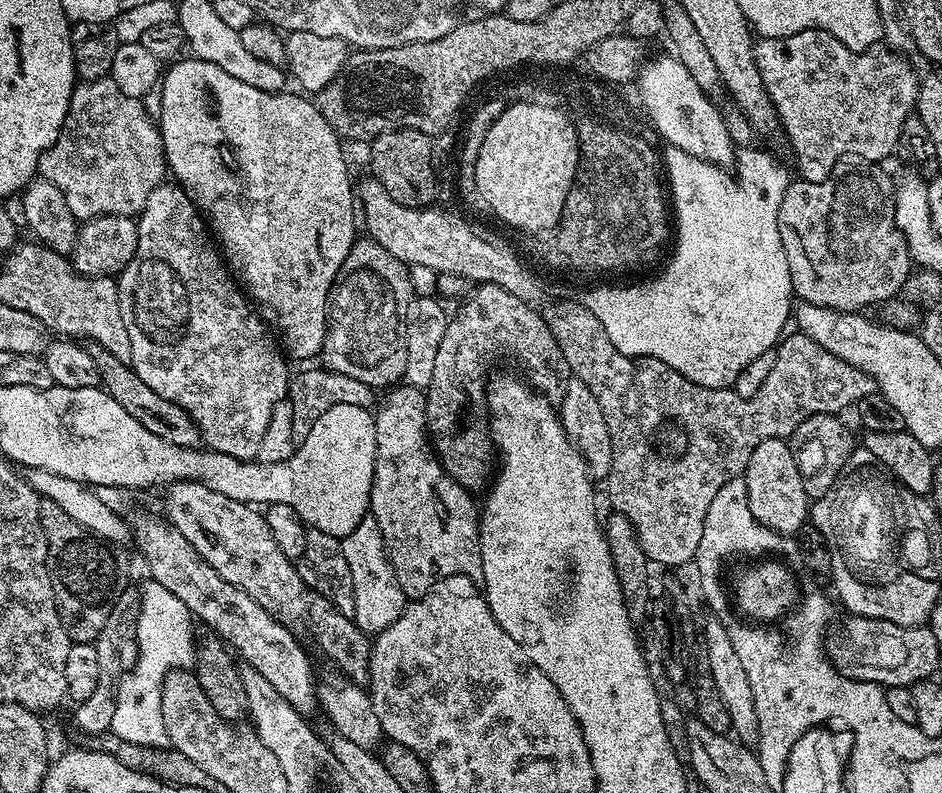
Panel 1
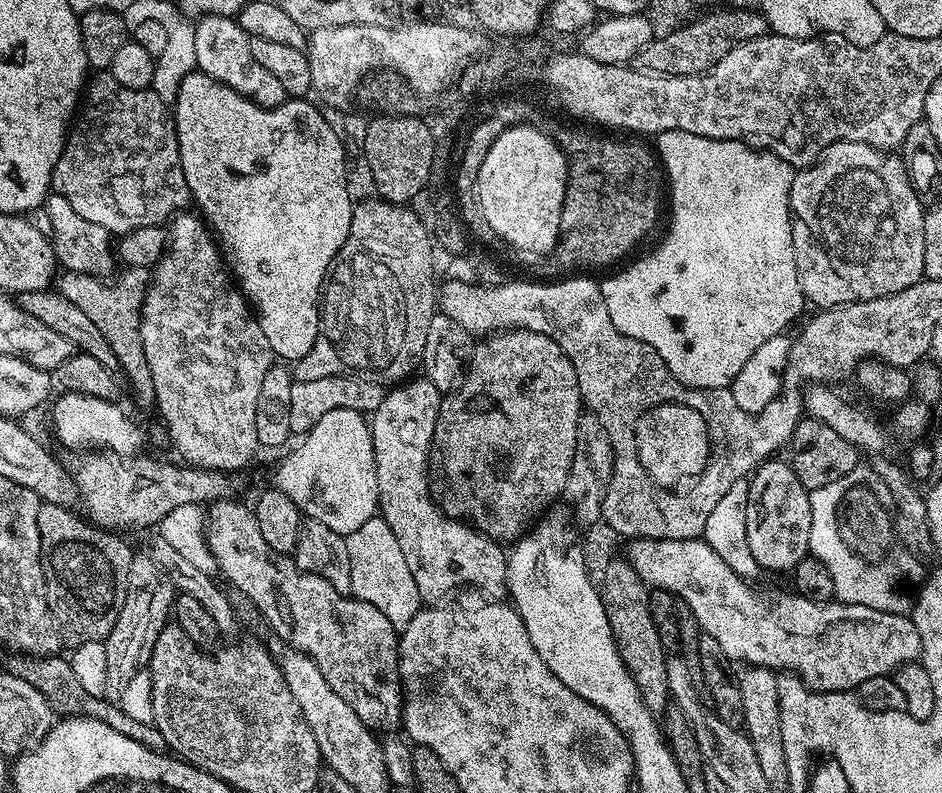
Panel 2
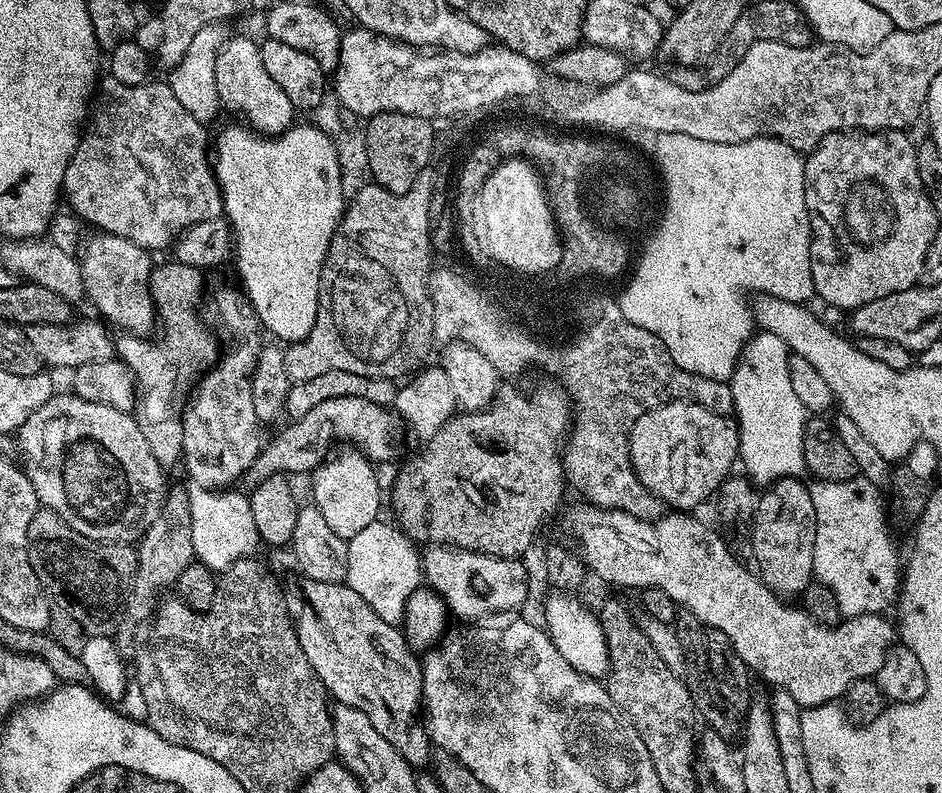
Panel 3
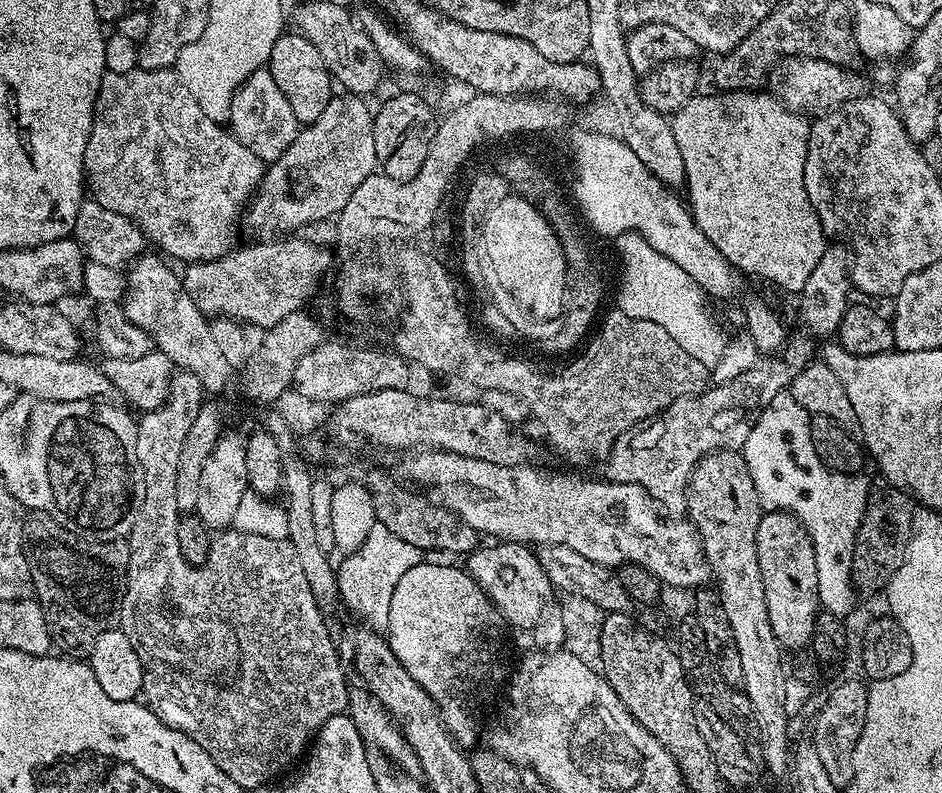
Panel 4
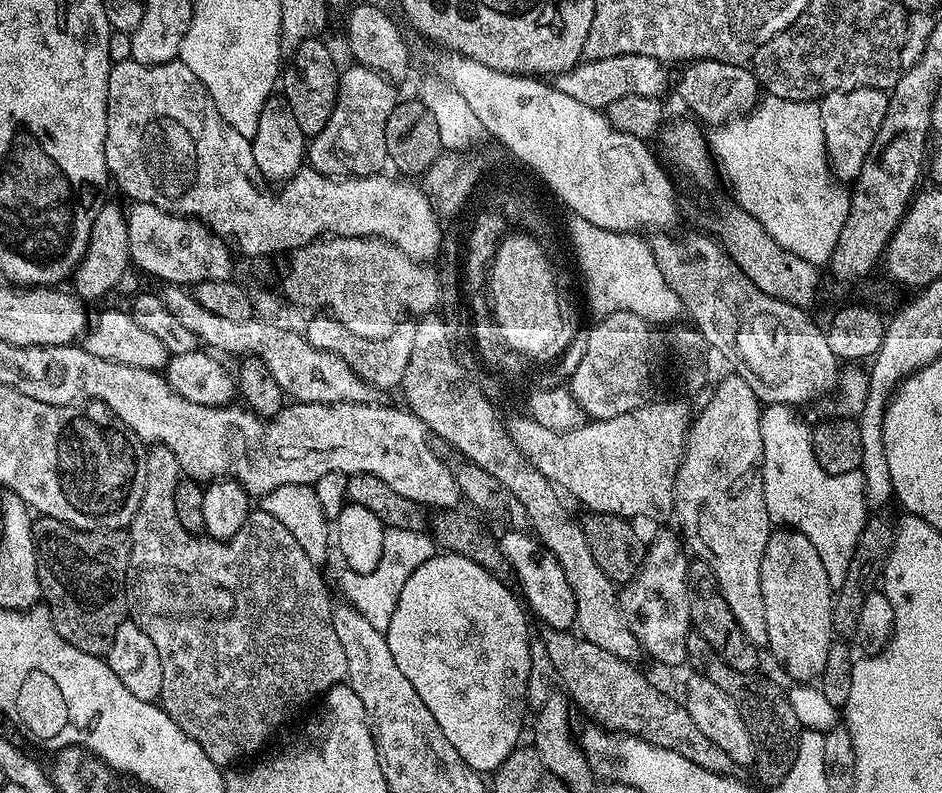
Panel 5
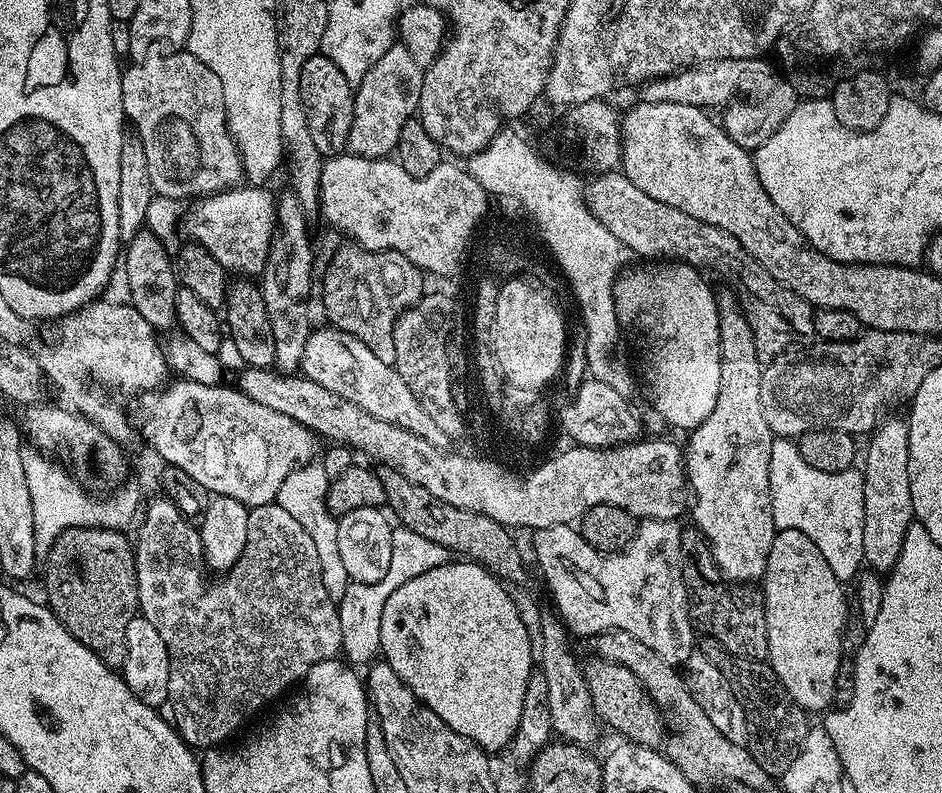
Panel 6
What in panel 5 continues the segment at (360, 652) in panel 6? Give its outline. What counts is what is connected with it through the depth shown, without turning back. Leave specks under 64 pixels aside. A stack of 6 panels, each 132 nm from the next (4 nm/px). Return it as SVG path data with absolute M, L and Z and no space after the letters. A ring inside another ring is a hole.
M385 528L382 538L382 558L378 558L378 566L366 574L358 574L347 570L341 571L340 592L345 601L352 605L374 630L387 633L390 618L394 614L394 606L398 602L398 594L402 594L402 586L430 557L437 555L438 548L431 535L423 531L402 530L401 528Z

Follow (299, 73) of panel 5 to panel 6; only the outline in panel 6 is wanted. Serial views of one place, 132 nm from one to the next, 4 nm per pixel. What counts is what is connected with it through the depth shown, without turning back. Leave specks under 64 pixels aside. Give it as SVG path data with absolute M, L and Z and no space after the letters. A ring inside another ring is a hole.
M317 54L306 58L306 66L302 66L302 106L306 106L306 122L310 122L310 134L314 137L314 146L318 146L320 155L327 158L341 155L348 147L350 138L350 126L354 121L354 86L326 58L323 54Z

